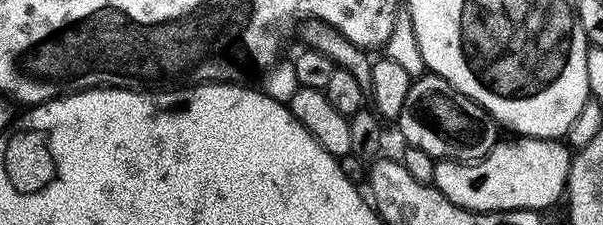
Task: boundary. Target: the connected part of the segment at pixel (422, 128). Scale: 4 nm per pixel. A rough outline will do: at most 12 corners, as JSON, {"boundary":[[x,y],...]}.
{"boundary":[[433,74],[396,127],[435,162],[482,160],[500,125]]}

